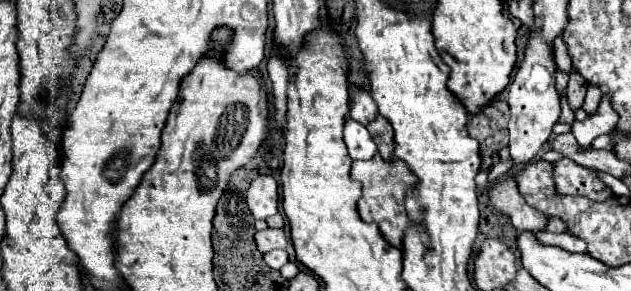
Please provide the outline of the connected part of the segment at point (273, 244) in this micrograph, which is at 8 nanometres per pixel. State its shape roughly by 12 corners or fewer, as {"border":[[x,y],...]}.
{"border":[[266,228],[256,232],[262,254],[286,248],[286,232]]}

